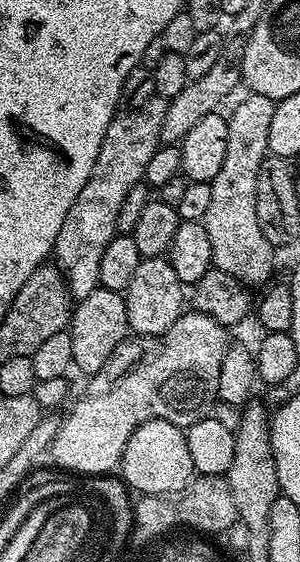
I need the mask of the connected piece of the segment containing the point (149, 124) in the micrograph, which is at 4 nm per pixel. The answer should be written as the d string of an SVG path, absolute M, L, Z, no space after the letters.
M158 95L150 97L146 103L136 109L120 112L109 123L109 131L105 131L105 139L101 143L101 151L97 155L97 163L93 163L93 175L89 175L89 183L81 187L81 195L69 207L69 215L65 215L65 223L61 223L61 231L55 240L53 261L61 270L67 291L72 298L78 299L89 295L94 289L100 288L101 255L105 255L105 247L119 233L119 216L121 203L125 203L125 195L133 191L133 187L145 178L145 167L149 167L149 159L160 147L159 136L165 123L165 111L169 104L168 98Z

